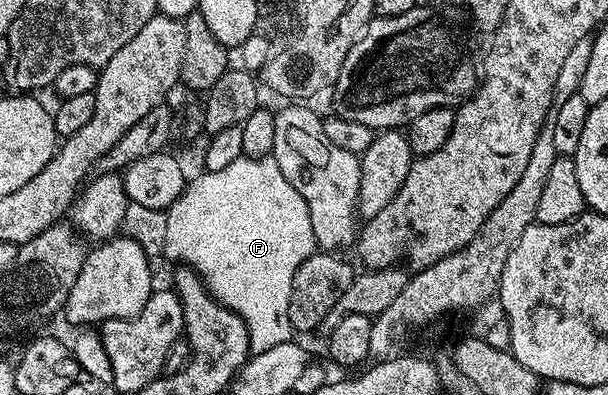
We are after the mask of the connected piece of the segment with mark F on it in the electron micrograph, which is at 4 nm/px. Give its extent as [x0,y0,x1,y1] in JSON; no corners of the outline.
[164,155,318,353]

